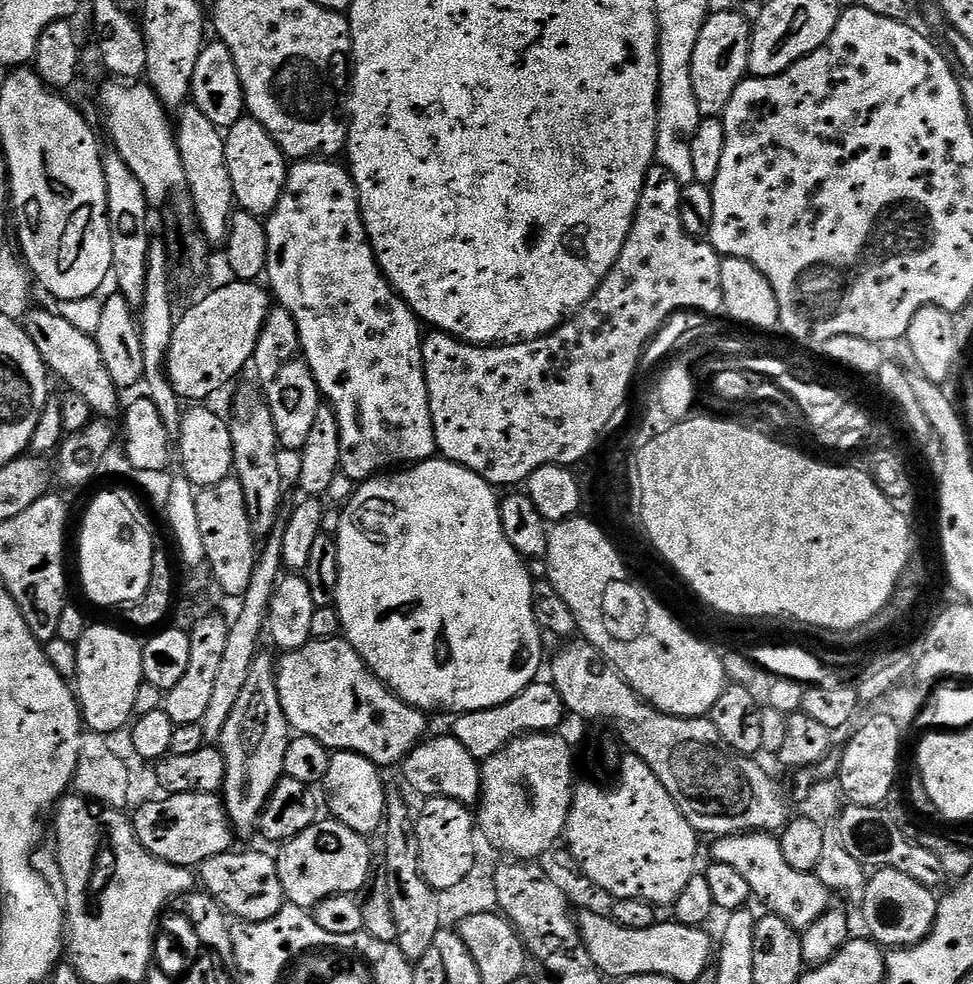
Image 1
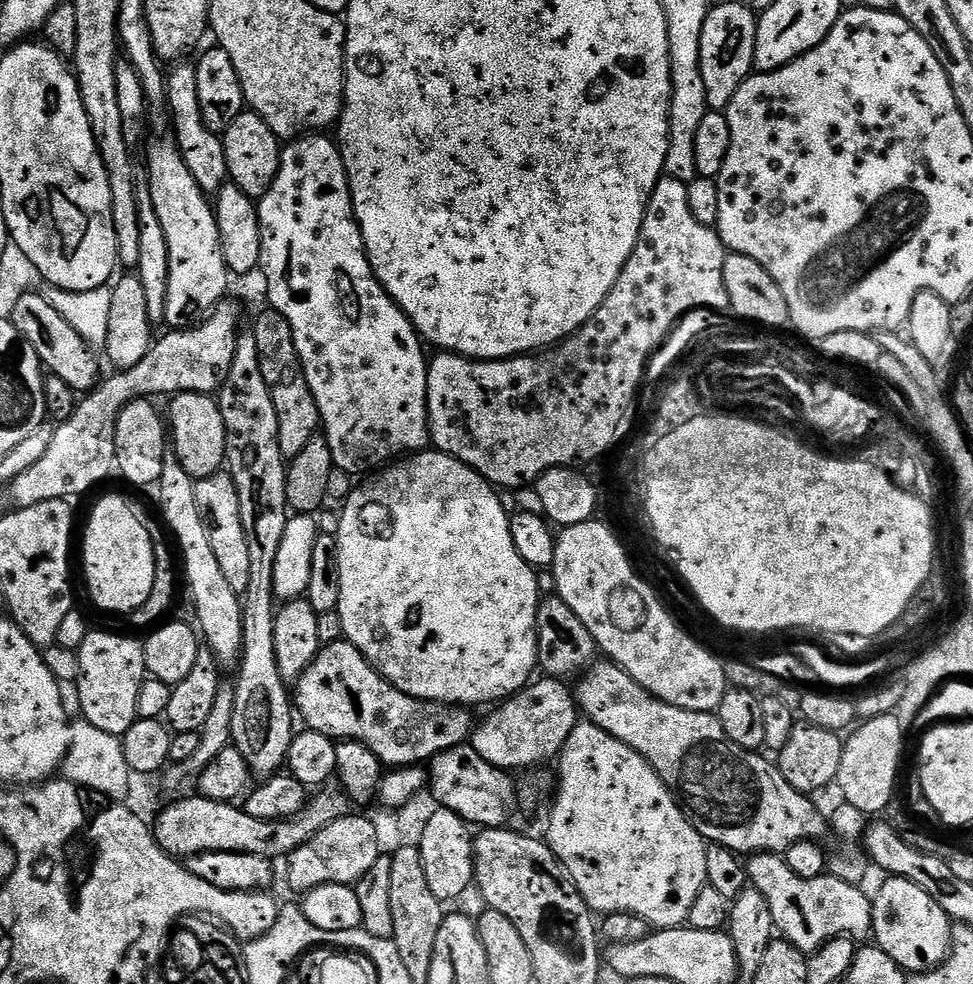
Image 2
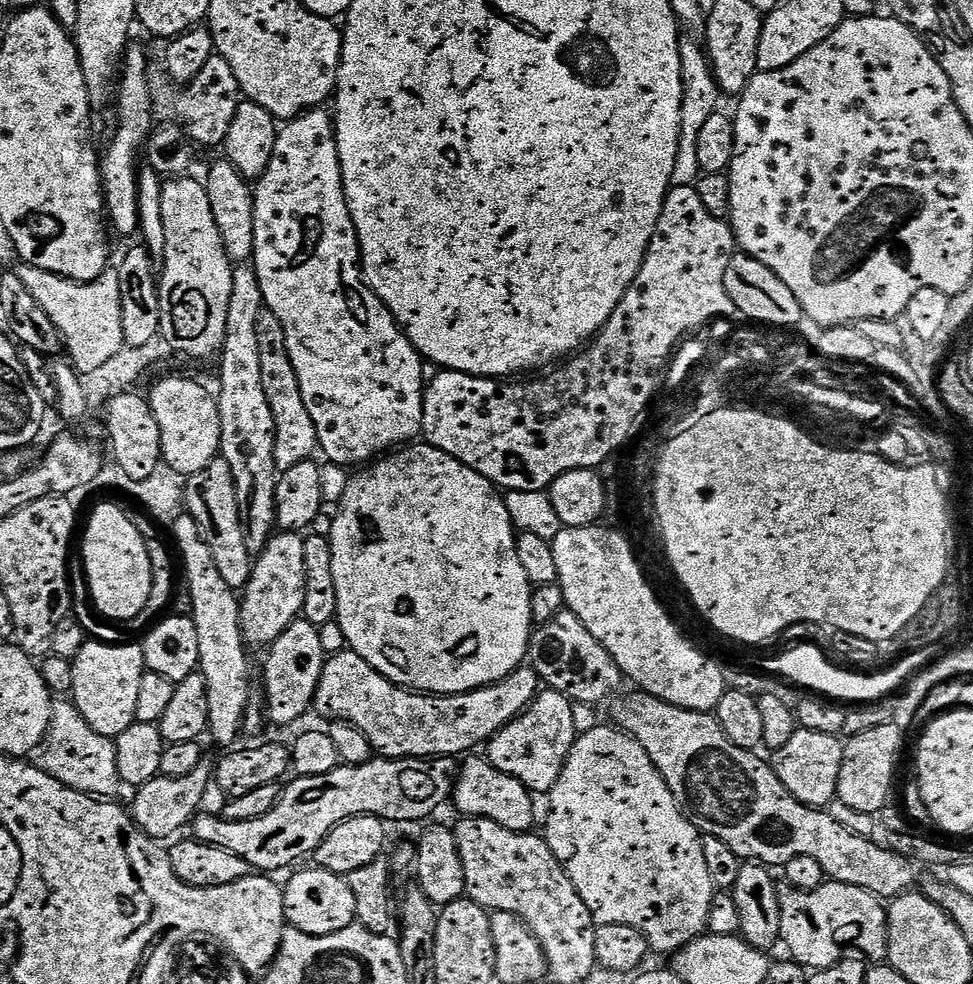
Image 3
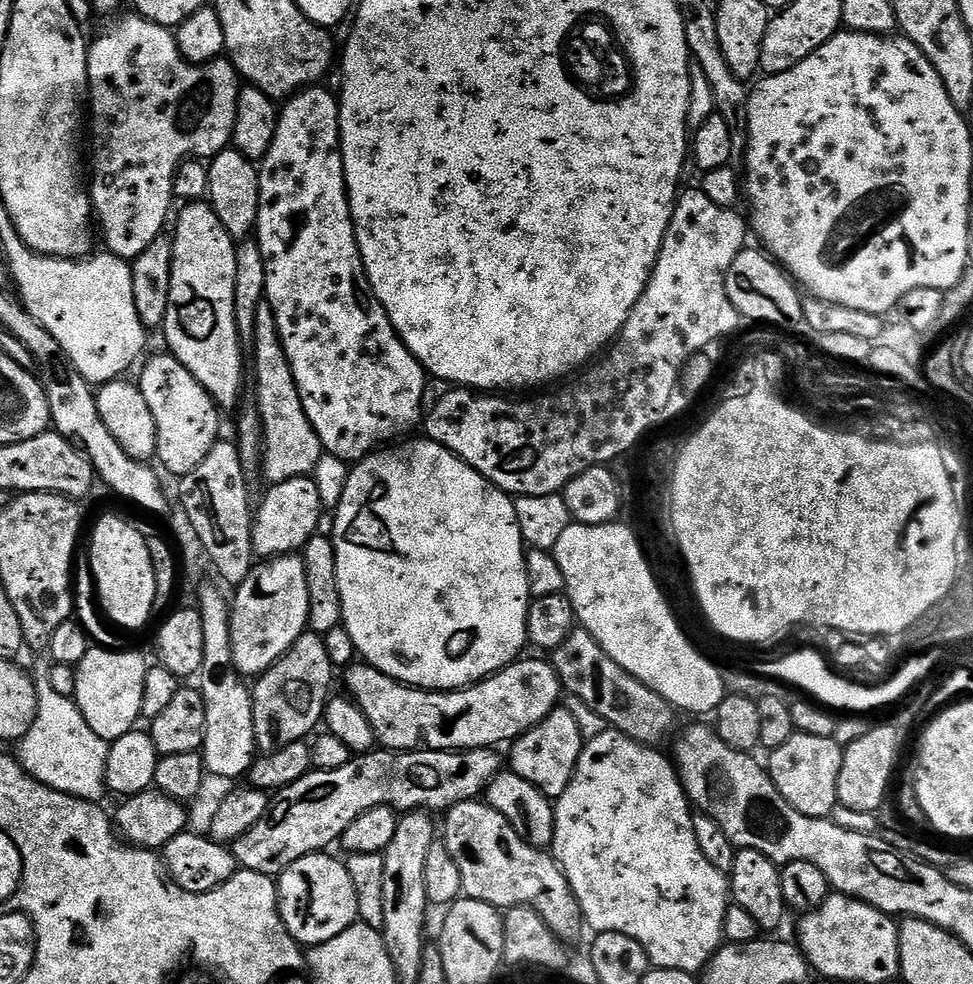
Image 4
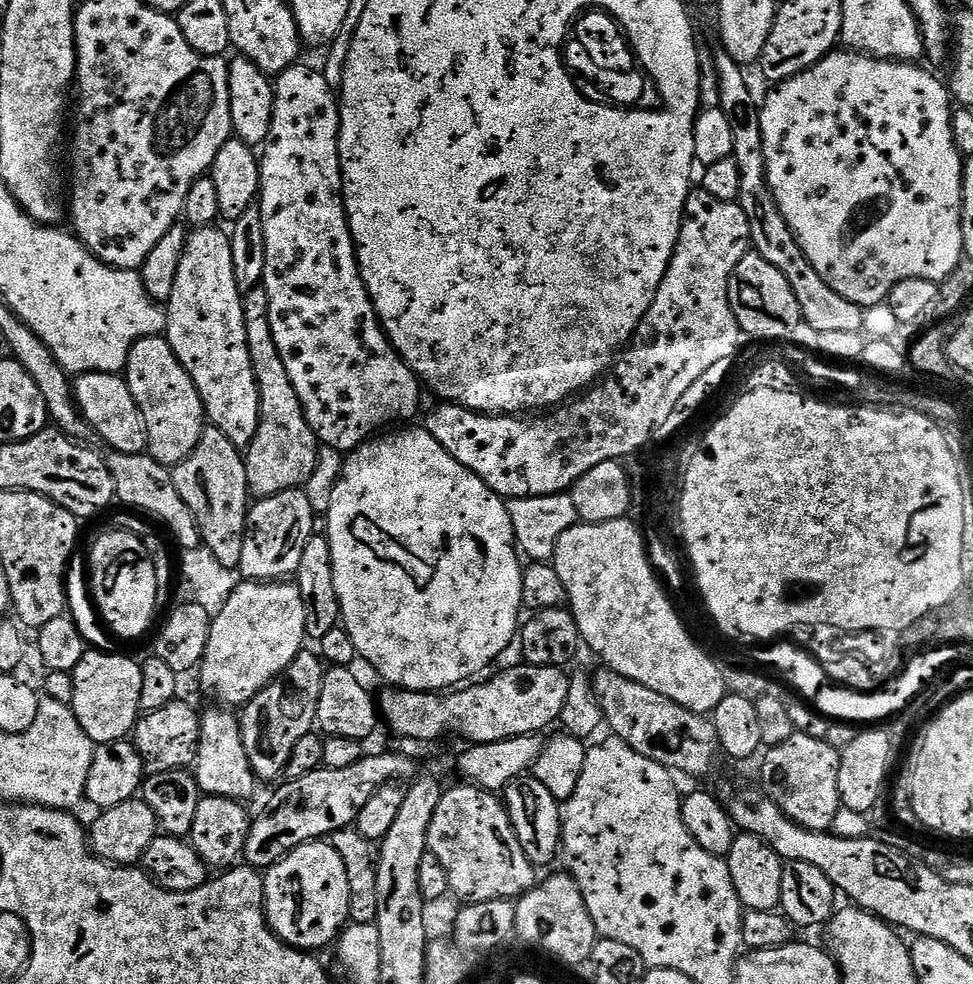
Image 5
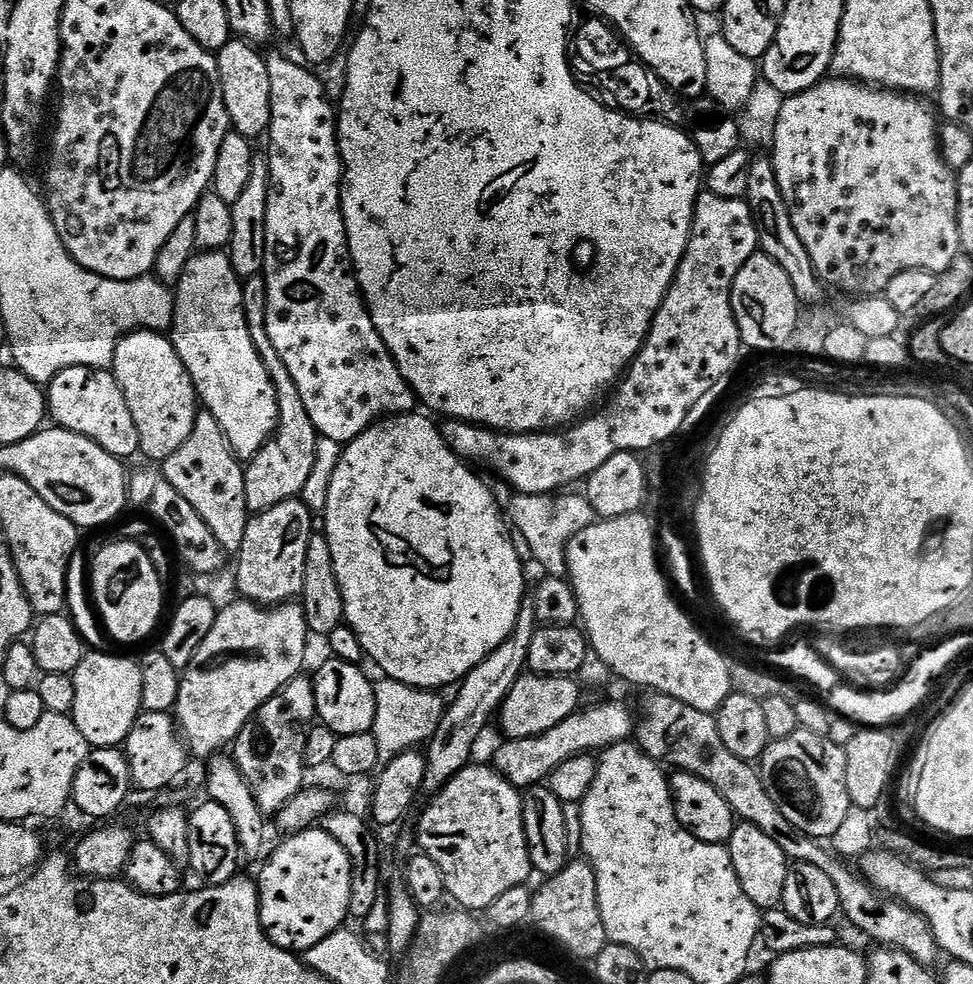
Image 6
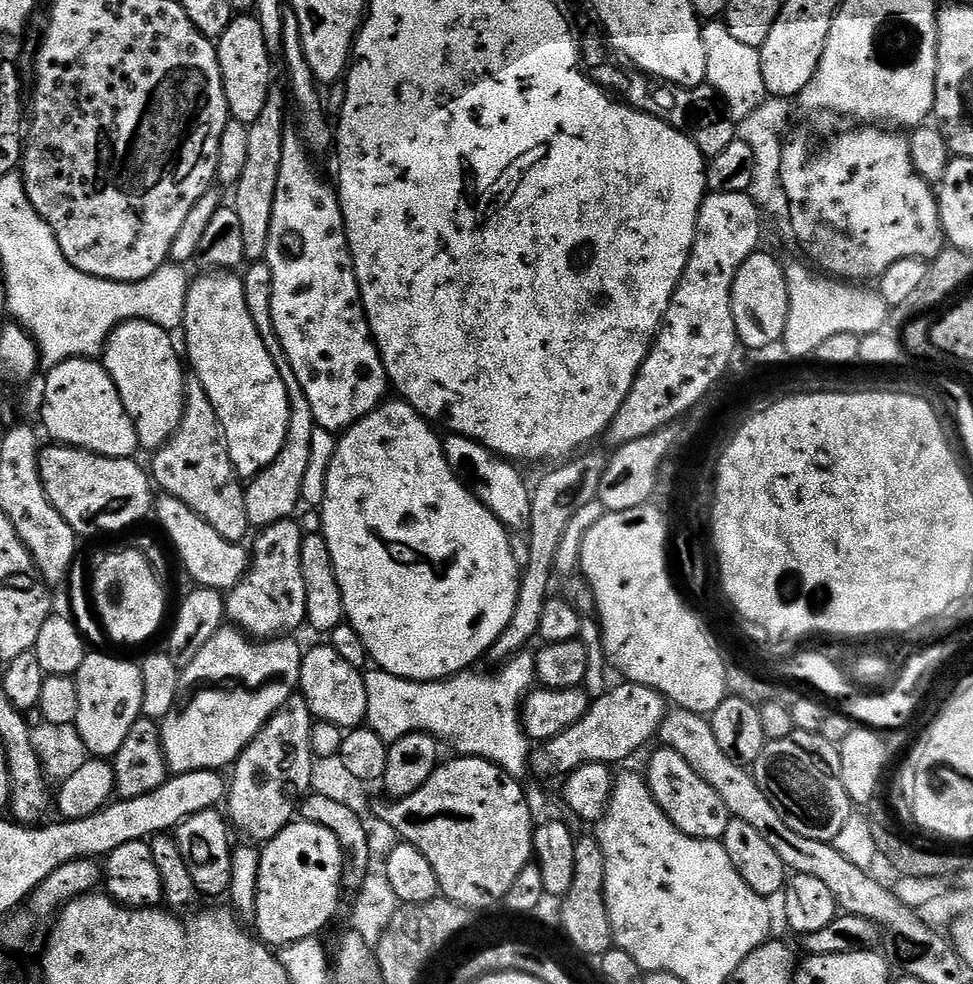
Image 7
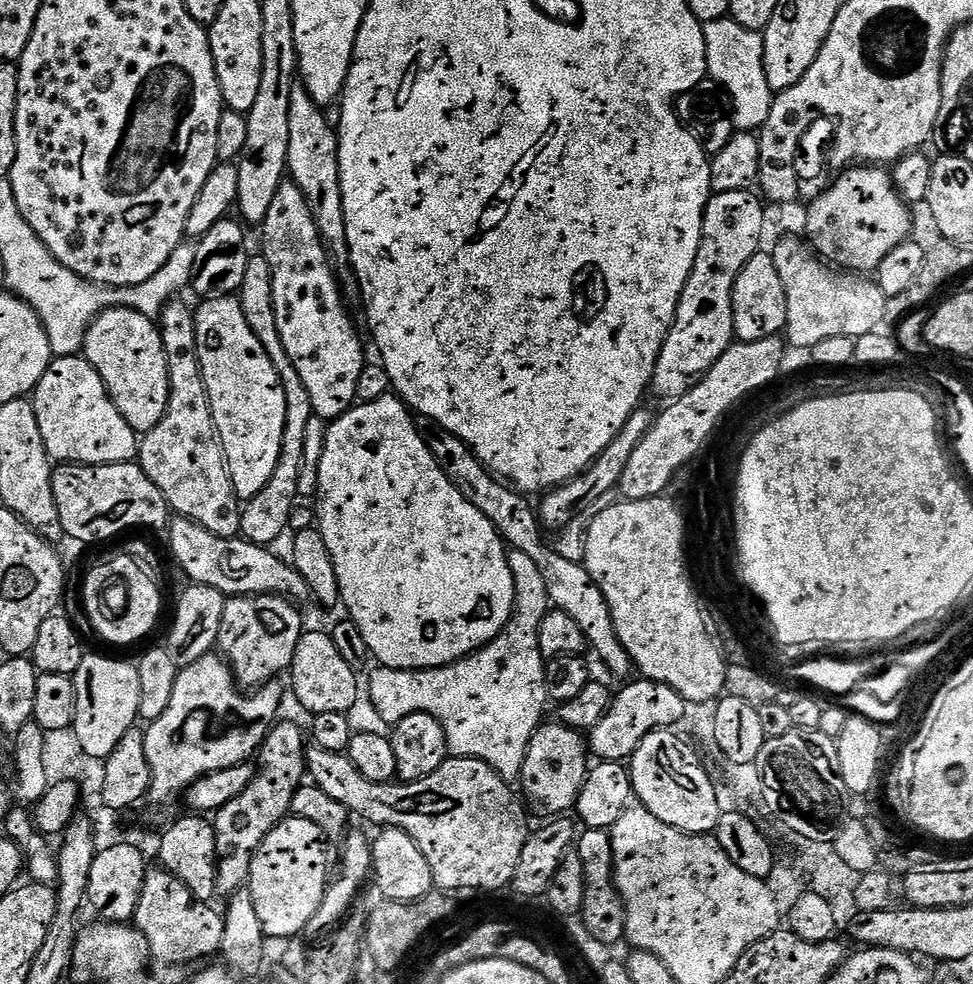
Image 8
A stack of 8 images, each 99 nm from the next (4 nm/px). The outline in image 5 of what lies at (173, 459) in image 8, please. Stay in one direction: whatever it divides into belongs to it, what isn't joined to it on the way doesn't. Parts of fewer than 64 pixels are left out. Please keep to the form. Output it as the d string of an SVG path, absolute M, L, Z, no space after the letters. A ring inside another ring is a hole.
M211 426L205 427L202 438L198 442L198 446L194 446L194 450L190 455L182 461L181 464L175 465L171 469L172 481L174 486L178 486L178 494L182 494L182 502L186 502L186 506L190 506L190 514L194 514L194 522L200 531L200 538L203 547L207 548L209 554L218 561L223 567L231 570L239 569L242 562L242 542L244 541L244 531L248 529L248 510L250 507L250 493L248 491L248 483L246 482L246 466L241 449L234 446L234 442L230 442L230 438L226 438L226 434L222 434L222 430Z

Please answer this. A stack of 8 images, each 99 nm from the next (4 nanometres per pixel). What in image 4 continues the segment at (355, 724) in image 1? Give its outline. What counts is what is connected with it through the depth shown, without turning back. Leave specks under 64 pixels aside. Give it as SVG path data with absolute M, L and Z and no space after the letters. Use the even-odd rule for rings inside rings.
M517 658L492 676L487 676L477 684L458 688L451 692L437 692L423 688L413 688L401 684L399 680L382 674L363 662L353 662L343 673L347 695L366 714L366 722L376 735L376 743L389 752L455 752L466 748L496 748L507 745L524 732L530 731L542 718L546 718L561 703L562 689L558 674L551 663L544 660L524 660Z

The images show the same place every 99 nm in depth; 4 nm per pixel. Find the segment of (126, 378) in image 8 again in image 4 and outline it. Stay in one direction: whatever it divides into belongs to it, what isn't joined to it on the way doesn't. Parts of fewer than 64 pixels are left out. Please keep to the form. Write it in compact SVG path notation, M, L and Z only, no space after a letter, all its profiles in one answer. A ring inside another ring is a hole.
M163 355L143 361L145 364L140 372L138 387L156 427L155 459L165 467L166 473L179 478L185 476L216 443L221 435L221 413L194 374L190 374L190 370L186 370L176 356Z

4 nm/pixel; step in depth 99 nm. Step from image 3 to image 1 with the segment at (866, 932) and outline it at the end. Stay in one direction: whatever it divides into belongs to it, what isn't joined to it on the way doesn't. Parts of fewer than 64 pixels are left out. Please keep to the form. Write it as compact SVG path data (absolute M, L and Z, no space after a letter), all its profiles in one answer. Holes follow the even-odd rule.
M763 830L743 832L733 836L718 836L711 841L712 857L717 864L734 866L746 882L750 882L753 897L765 904L767 911L773 916L780 916L790 926L803 930L811 926L818 918L829 911L828 904L834 899L833 893L811 872L794 870L790 862L786 862L786 854L782 854L779 839L773 833Z

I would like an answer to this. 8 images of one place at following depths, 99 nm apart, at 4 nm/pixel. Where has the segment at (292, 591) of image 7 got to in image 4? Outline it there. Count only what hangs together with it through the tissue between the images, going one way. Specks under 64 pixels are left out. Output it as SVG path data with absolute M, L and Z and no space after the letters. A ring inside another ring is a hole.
M307 476L290 478L281 484L273 484L267 489L264 501L258 504L252 518L252 550L257 557L271 558L296 554L304 543L317 535L322 505L318 498L315 479Z

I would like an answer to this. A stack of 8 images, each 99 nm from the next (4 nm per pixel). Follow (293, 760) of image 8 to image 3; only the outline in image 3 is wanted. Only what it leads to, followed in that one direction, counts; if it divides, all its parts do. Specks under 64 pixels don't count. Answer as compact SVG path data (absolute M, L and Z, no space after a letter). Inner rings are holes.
M297 618L282 630L280 637L267 649L268 661L264 664L264 696L266 701L266 716L269 721L276 724L292 724L295 720L300 720L307 714L308 708L313 707L316 699L316 687L322 678L324 669L325 654L322 650L322 638L320 629L306 619Z

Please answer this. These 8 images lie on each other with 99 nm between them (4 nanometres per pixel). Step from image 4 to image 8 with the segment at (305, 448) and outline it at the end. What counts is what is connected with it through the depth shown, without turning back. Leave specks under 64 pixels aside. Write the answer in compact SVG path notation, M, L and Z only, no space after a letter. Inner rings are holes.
M256 254L251 257L245 266L245 278L239 285L238 299L242 310L246 314L246 322L258 334L266 354L270 354L270 362L278 370L278 374L284 383L286 390L286 430L282 442L282 454L278 460L278 470L274 472L274 478L266 484L266 490L258 494L253 500L243 505L244 517L240 531L243 539L251 544L261 546L275 545L275 540L288 528L292 520L292 511L296 508L296 500L300 496L300 475L304 465L304 451L306 450L306 430L310 426L310 418L313 416L312 403L306 392L306 386L302 384L302 378L298 376L298 370L292 365L292 360L286 352L286 346L282 344L282 338L278 332L276 310L274 308L274 265L264 257Z

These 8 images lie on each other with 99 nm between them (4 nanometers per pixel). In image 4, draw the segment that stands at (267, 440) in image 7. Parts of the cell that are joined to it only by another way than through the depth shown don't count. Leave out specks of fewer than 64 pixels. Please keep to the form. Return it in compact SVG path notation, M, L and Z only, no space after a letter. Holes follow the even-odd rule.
M188 202L183 205L180 217L176 220L176 232L172 238L172 269L168 287L168 309L164 315L162 333L168 343L167 351L194 374L194 378L208 393L217 409L235 409L241 403L240 383L246 376L246 356L240 353L242 333L236 325L234 310L234 282L236 281L236 245L237 241L218 222L211 204L207 202Z

